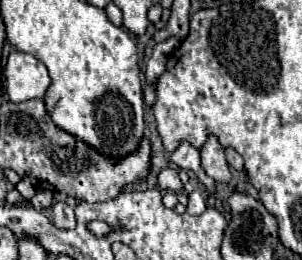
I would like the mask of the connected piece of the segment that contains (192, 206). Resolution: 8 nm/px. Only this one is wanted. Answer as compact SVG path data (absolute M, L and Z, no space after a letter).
M192 191L190 193L190 199L188 199L188 213L190 215L200 215L202 211L206 209L206 199L204 199L204 195L200 193L200 191Z

